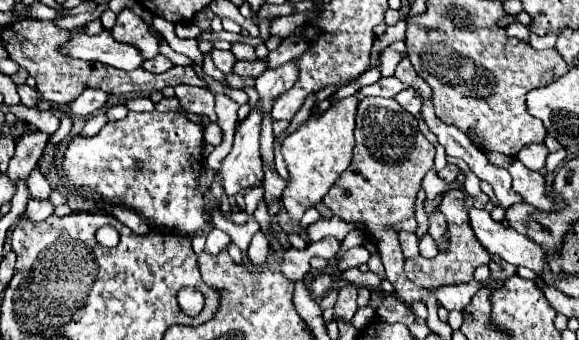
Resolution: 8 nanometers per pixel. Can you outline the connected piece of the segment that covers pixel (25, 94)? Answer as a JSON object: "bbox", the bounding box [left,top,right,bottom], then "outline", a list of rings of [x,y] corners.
{"bbox":[17,85,39,107],"outline":[[[19,85],[17,91],[19,91],[21,103],[23,103],[25,107],[37,107],[37,103],[39,103],[39,95],[37,95],[35,89],[31,89],[29,85]]]}

